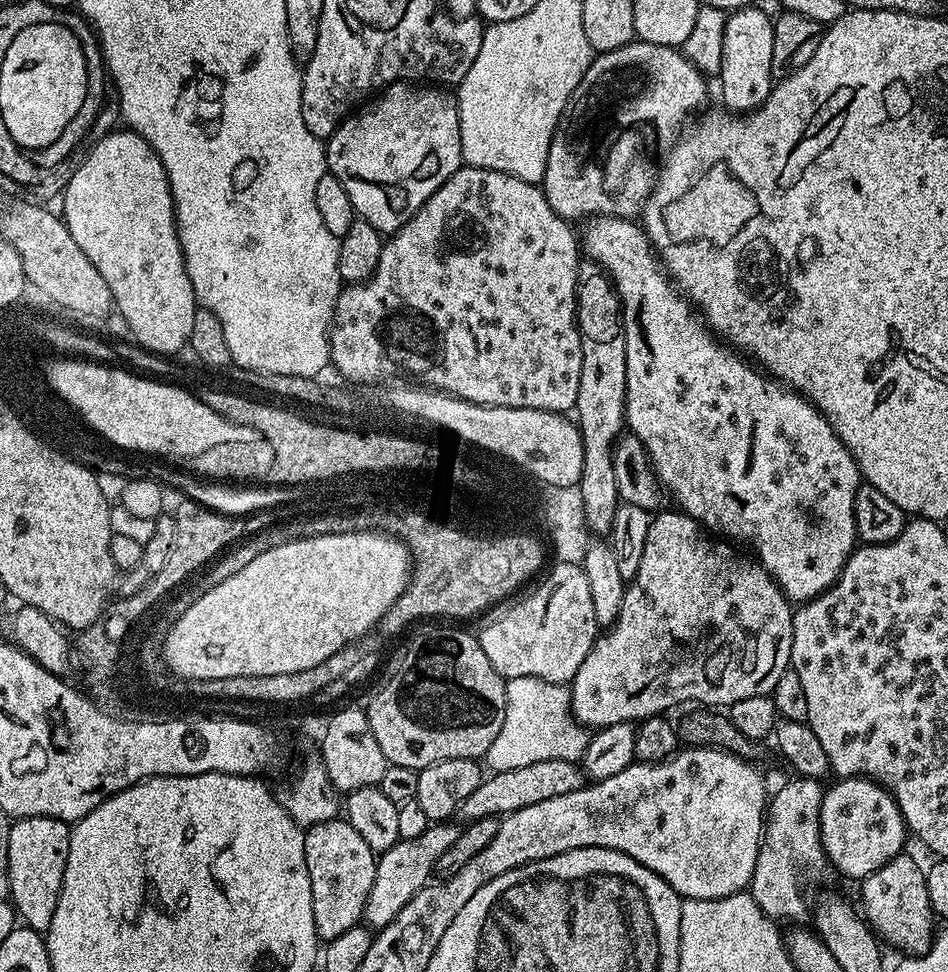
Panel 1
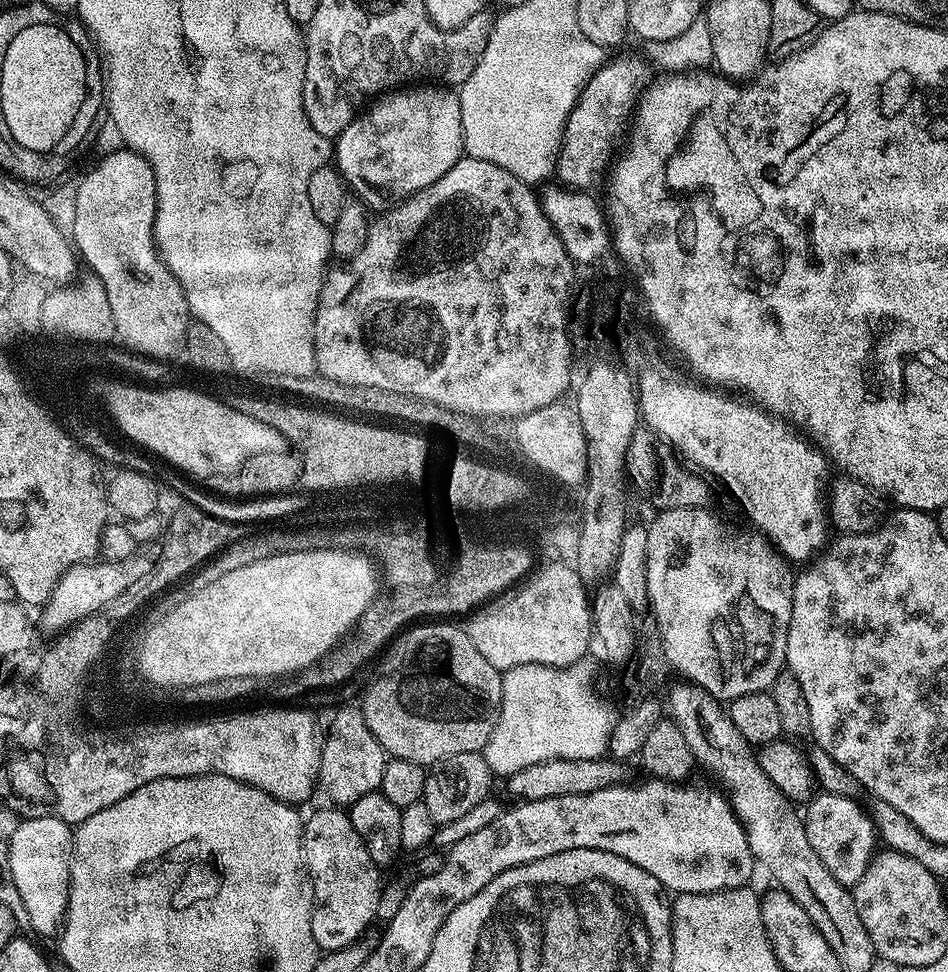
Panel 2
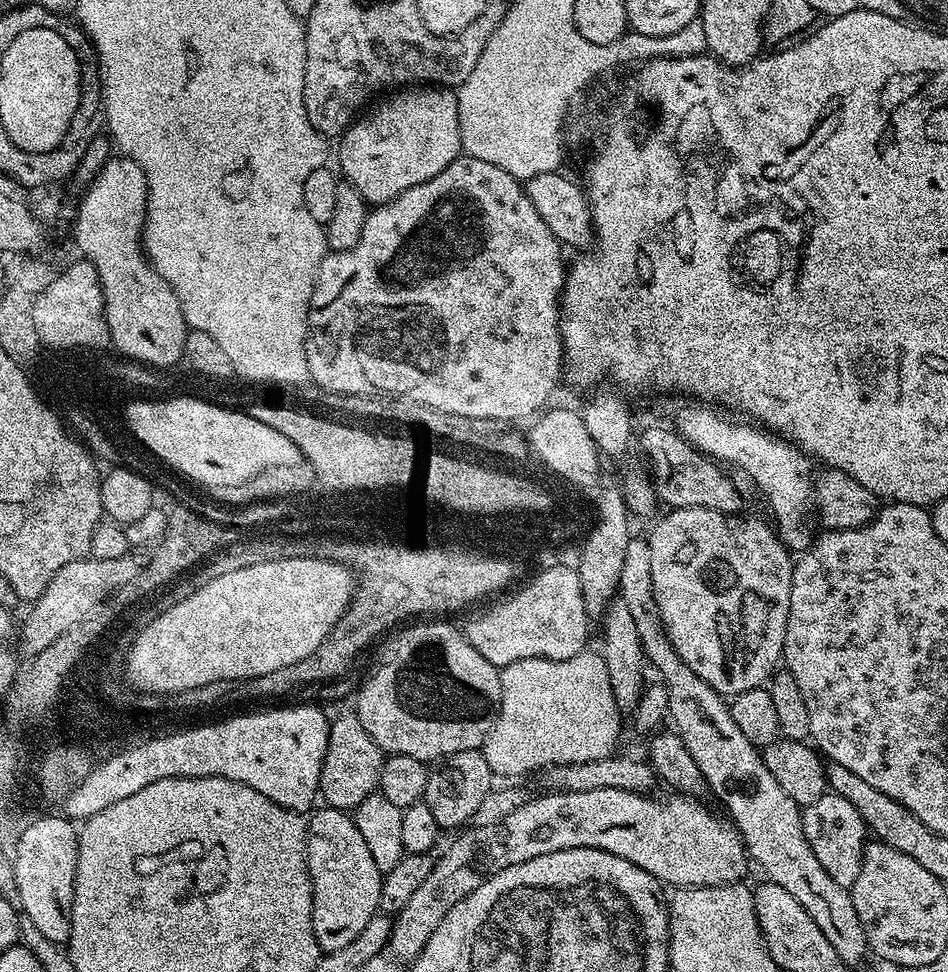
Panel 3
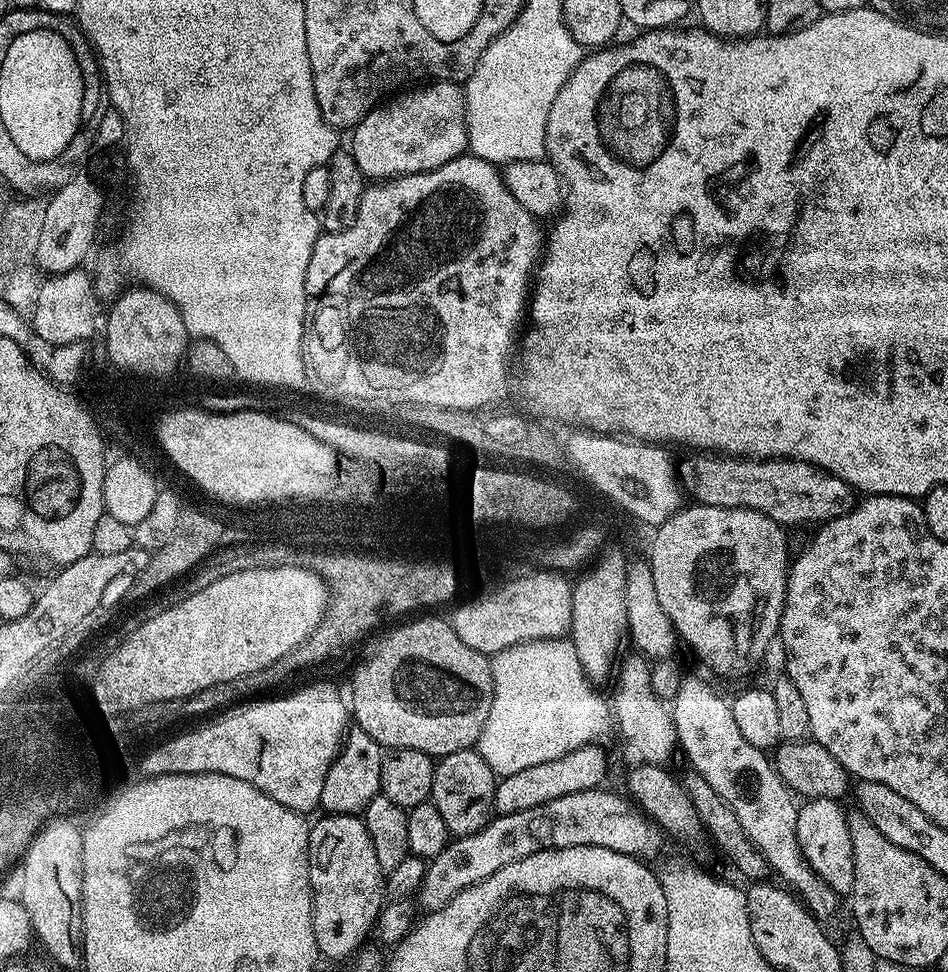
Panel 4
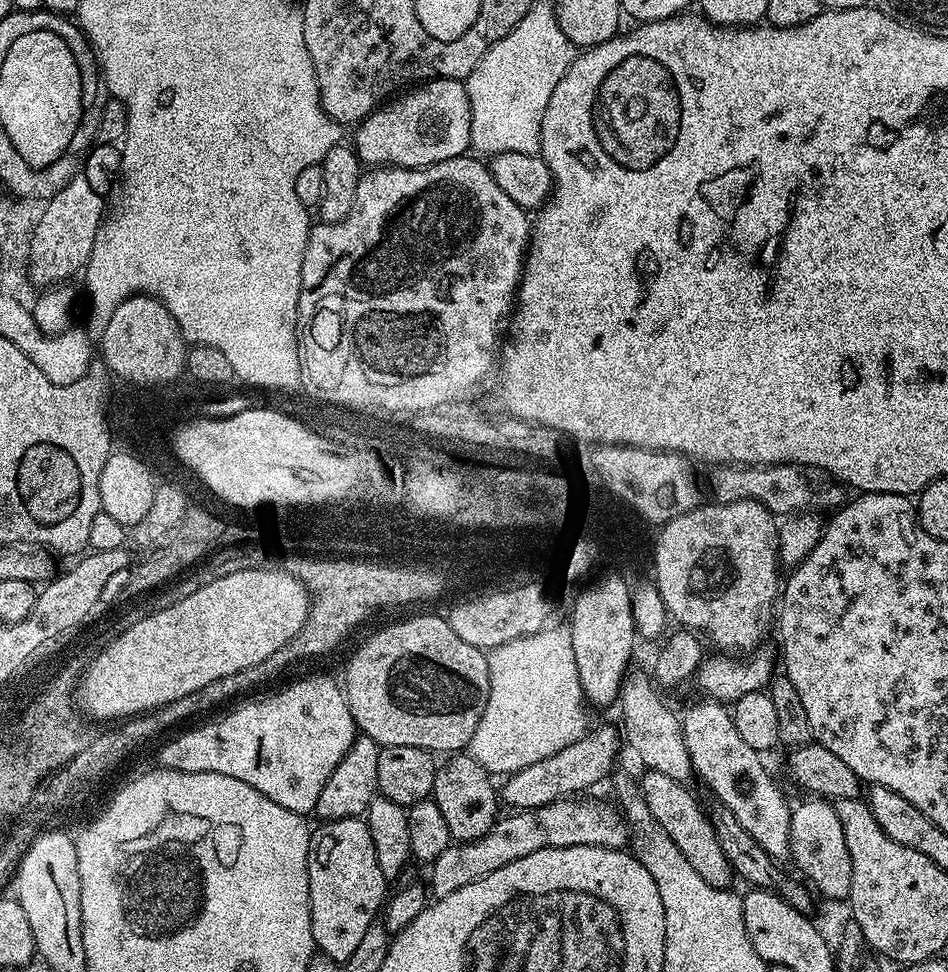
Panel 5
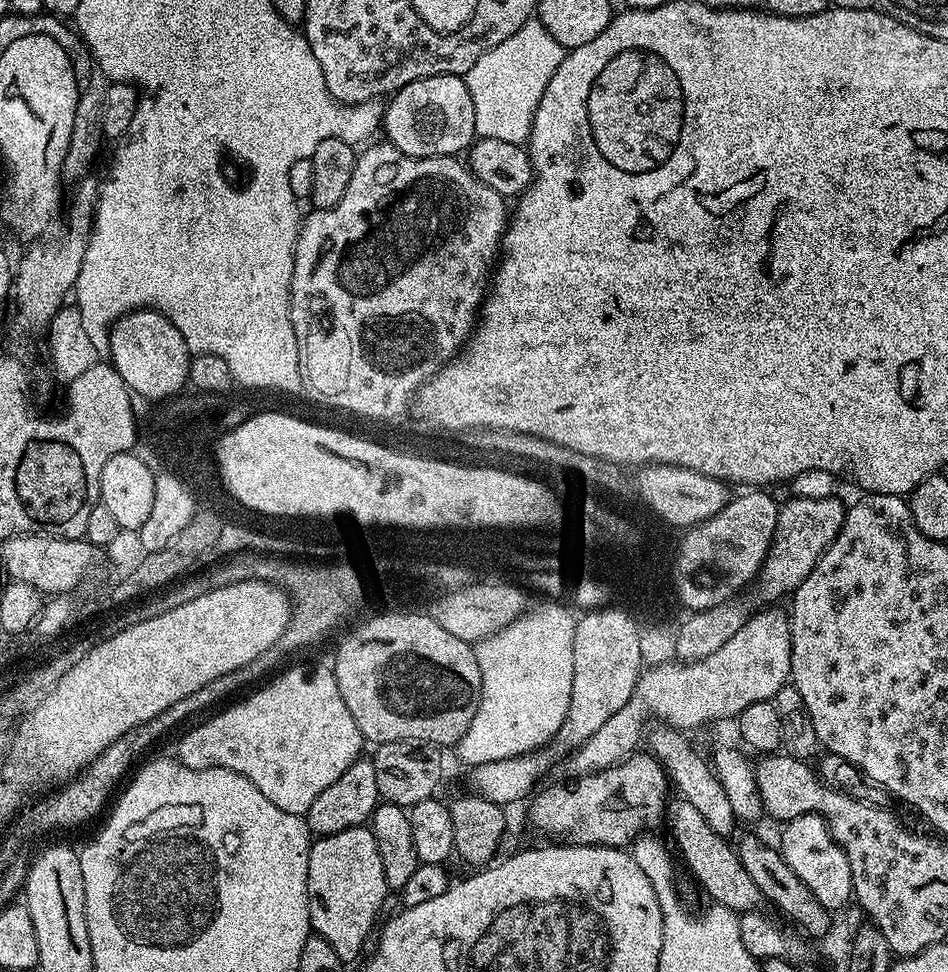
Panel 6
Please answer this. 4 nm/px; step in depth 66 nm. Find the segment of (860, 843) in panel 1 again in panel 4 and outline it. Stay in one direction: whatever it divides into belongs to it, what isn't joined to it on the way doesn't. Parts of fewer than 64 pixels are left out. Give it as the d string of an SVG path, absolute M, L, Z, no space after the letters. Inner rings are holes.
M809 800L799 805L798 814L798 844L806 862L834 890L841 898L851 897L854 886L854 850L850 826L848 825L849 813L840 809L841 805L834 800Z

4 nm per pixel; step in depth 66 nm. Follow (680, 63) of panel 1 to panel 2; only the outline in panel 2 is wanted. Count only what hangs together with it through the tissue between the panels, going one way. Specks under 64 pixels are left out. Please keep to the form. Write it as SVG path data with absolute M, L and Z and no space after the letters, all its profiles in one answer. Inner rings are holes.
M620 56L617 60L609 59L594 75L580 92L576 105L570 110L568 121L564 127L564 141L560 143L560 155L556 157L555 175L560 176L559 183L572 190L592 190L592 187L604 176L604 171L613 163L616 152L616 139L624 132L632 111L636 108L636 99L640 91L648 84L652 76L653 65L647 59L639 60L636 56Z

